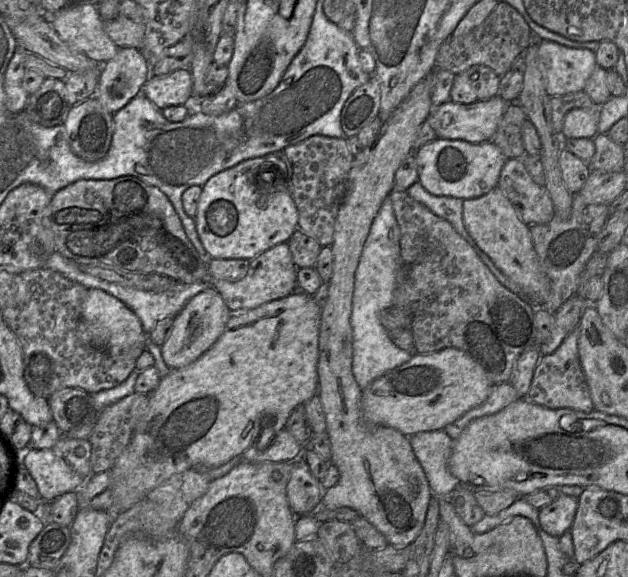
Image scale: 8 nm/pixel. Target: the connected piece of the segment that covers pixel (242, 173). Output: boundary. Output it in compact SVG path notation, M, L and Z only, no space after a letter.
M264 156L245 160L217 173L202 189L194 219L210 258L252 260L276 245L288 242L298 229L298 210L288 182L284 181L278 167L266 161Z

